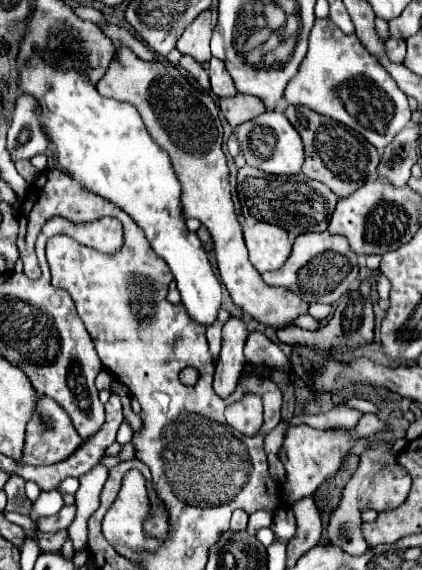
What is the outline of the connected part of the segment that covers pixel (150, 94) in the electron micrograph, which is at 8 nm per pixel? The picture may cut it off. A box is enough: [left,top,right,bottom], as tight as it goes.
[97,47,309,329]

